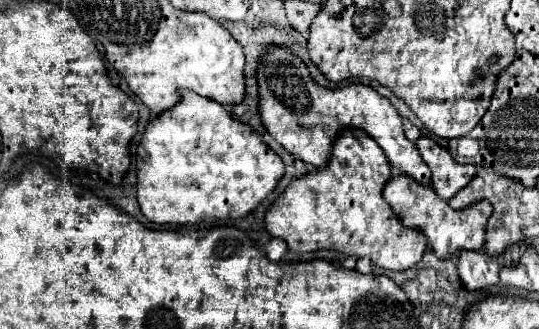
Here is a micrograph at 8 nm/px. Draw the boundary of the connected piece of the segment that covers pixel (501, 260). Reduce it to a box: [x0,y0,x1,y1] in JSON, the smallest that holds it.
[458,245,522,291]

